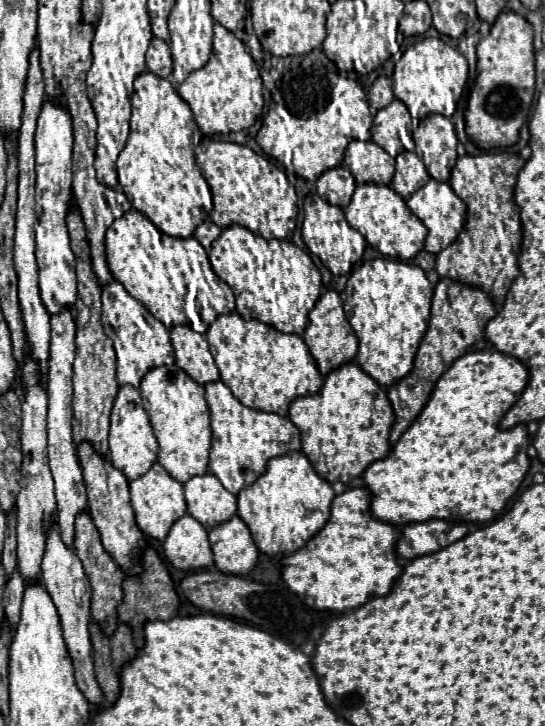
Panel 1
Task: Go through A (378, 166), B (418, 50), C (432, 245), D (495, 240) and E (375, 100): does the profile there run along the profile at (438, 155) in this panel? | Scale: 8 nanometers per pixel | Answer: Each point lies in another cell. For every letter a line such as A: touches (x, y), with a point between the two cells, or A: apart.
A: apart
B: touches (434, 113)
C: touches (439, 179)
D: touches (453, 167)
E: apart

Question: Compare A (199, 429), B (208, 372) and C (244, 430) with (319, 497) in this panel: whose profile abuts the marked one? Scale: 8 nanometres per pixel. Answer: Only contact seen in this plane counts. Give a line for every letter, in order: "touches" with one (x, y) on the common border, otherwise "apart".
A: apart
B: apart
C: touches (266, 466)

